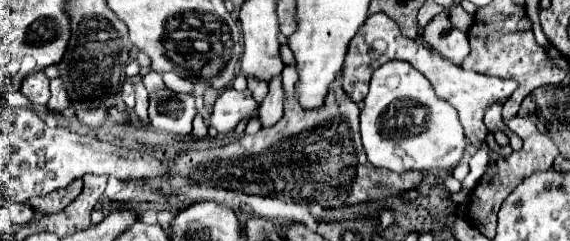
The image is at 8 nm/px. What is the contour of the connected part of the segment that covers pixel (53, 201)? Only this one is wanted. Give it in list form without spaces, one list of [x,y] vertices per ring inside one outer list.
[[[76,179],[72,185],[68,185],[66,189],[58,189],[52,191],[44,197],[32,197],[30,205],[36,213],[42,215],[50,215],[50,213],[60,213],[62,209],[66,209],[78,195],[82,193],[82,179]]]

